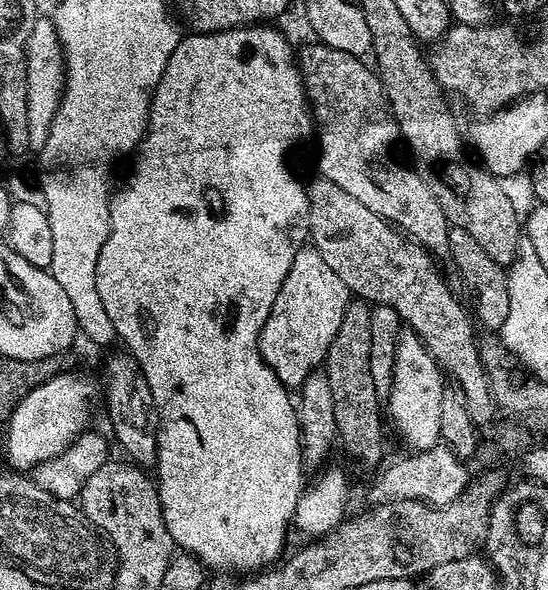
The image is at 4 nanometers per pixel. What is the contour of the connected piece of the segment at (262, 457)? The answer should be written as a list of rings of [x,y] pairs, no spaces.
[[[246,26],[244,28],[232,28],[226,32],[199,32],[189,34],[189,37],[181,38],[175,50],[171,54],[171,58],[167,62],[167,66],[163,70],[163,74],[159,78],[157,87],[151,93],[151,115],[147,125],[147,131],[136,149],[135,157],[137,161],[133,164],[133,173],[129,176],[129,181],[125,184],[125,189],[121,193],[114,195],[109,201],[109,233],[107,234],[107,242],[103,242],[103,250],[99,250],[99,262],[95,266],[95,286],[99,290],[99,298],[103,302],[103,310],[107,310],[107,315],[111,317],[111,322],[117,331],[116,339],[122,340],[124,347],[132,354],[139,366],[143,370],[143,374],[147,378],[147,386],[151,386],[151,394],[157,403],[157,463],[155,465],[155,483],[157,493],[159,494],[159,502],[163,510],[163,522],[167,526],[167,530],[171,534],[174,545],[178,549],[190,552],[192,556],[197,557],[206,569],[213,568],[238,568],[239,571],[245,572],[241,574],[249,574],[254,570],[265,570],[270,566],[276,565],[282,559],[281,551],[285,548],[285,535],[288,534],[289,528],[291,532],[291,521],[293,514],[297,509],[297,503],[303,491],[303,483],[301,484],[301,472],[303,473],[303,465],[301,463],[301,425],[297,423],[297,410],[295,400],[290,389],[286,388],[282,380],[275,374],[275,370],[271,366],[267,366],[267,362],[261,359],[261,352],[257,349],[257,342],[263,330],[263,322],[269,316],[271,306],[275,302],[275,294],[279,294],[279,290],[283,286],[283,278],[287,278],[287,270],[291,270],[291,262],[295,262],[295,254],[300,248],[306,247],[309,235],[309,193],[304,183],[293,177],[293,172],[289,169],[289,164],[285,159],[289,156],[289,147],[297,144],[309,132],[309,127],[314,127],[315,121],[311,115],[311,109],[308,100],[305,99],[305,88],[301,84],[301,73],[299,71],[298,61],[295,59],[295,48],[285,41],[285,36],[281,32],[276,32],[273,26]]]

